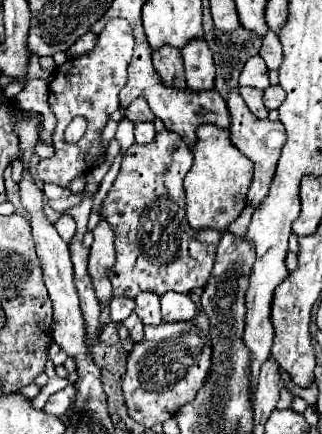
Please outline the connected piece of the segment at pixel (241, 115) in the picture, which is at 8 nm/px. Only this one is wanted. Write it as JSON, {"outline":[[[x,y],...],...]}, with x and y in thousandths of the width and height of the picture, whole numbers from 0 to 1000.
{"outline":[[[717,205],[711,224],[705,224],[705,247],[711,247],[711,260],[717,260],[717,306],[711,306],[711,320],[717,329],[755,353],[767,357],[792,389],[786,389],[786,422],[773,431],[773,445],[767,445],[767,463],[798,477],[817,454],[829,449],[835,440],[835,426],[842,426],[842,412],[854,403],[854,380],[860,380],[860,366],[866,366],[866,353],[885,334],[885,306],[879,306],[879,283],[873,279],[835,279],[835,274],[798,274],[773,251],[767,251],[767,237],[755,233],[755,224],[742,219],[742,205]]]}

